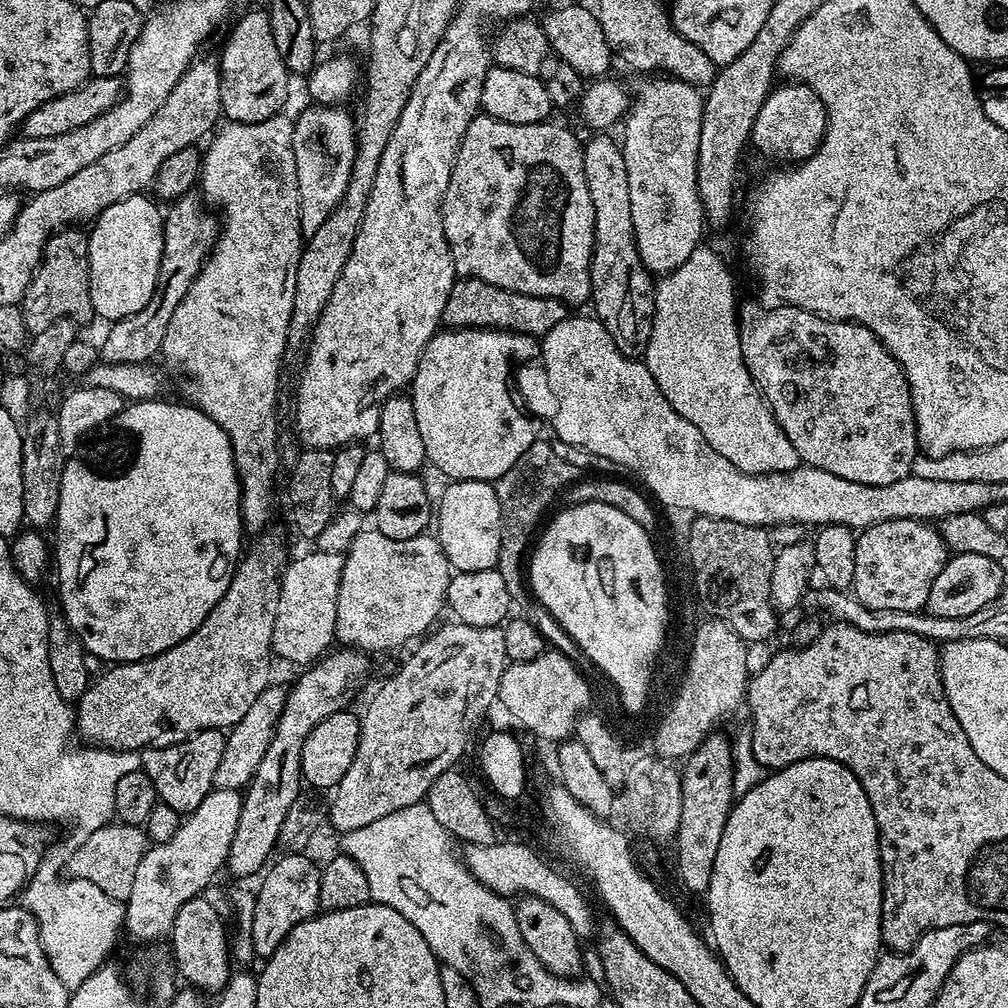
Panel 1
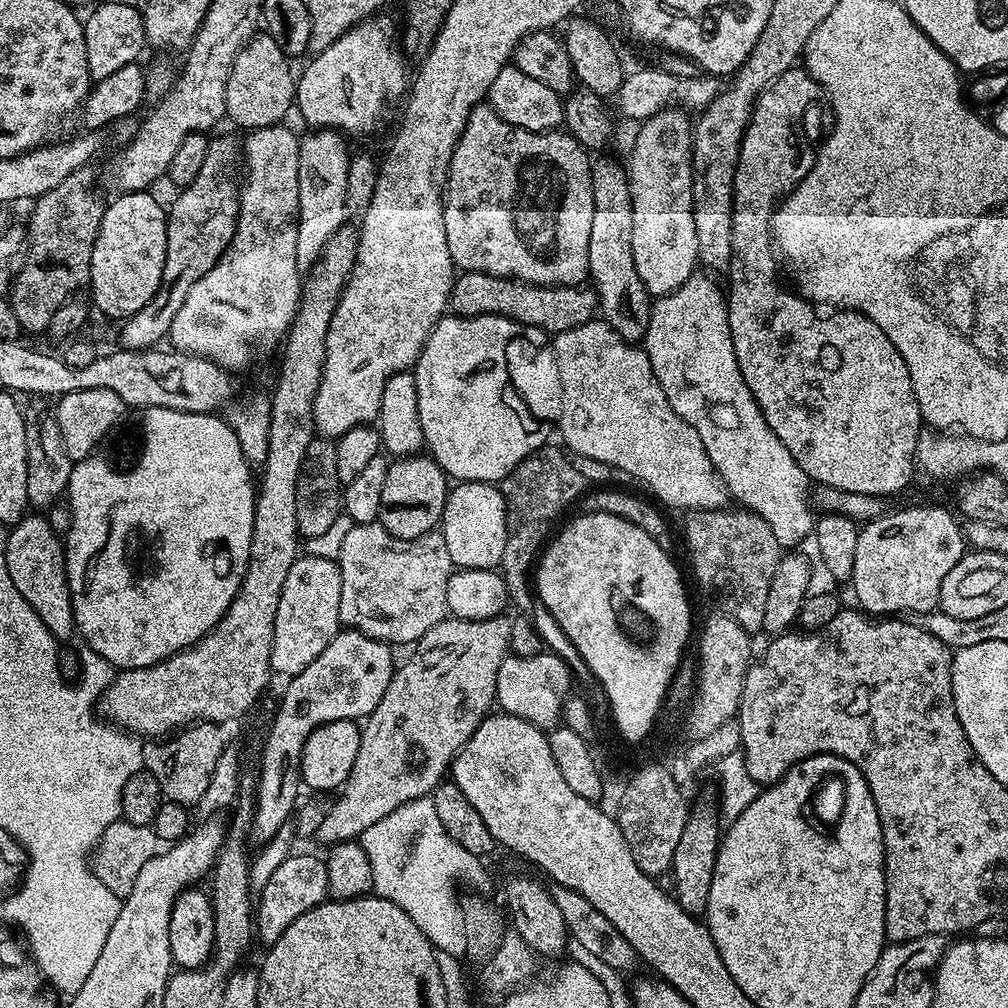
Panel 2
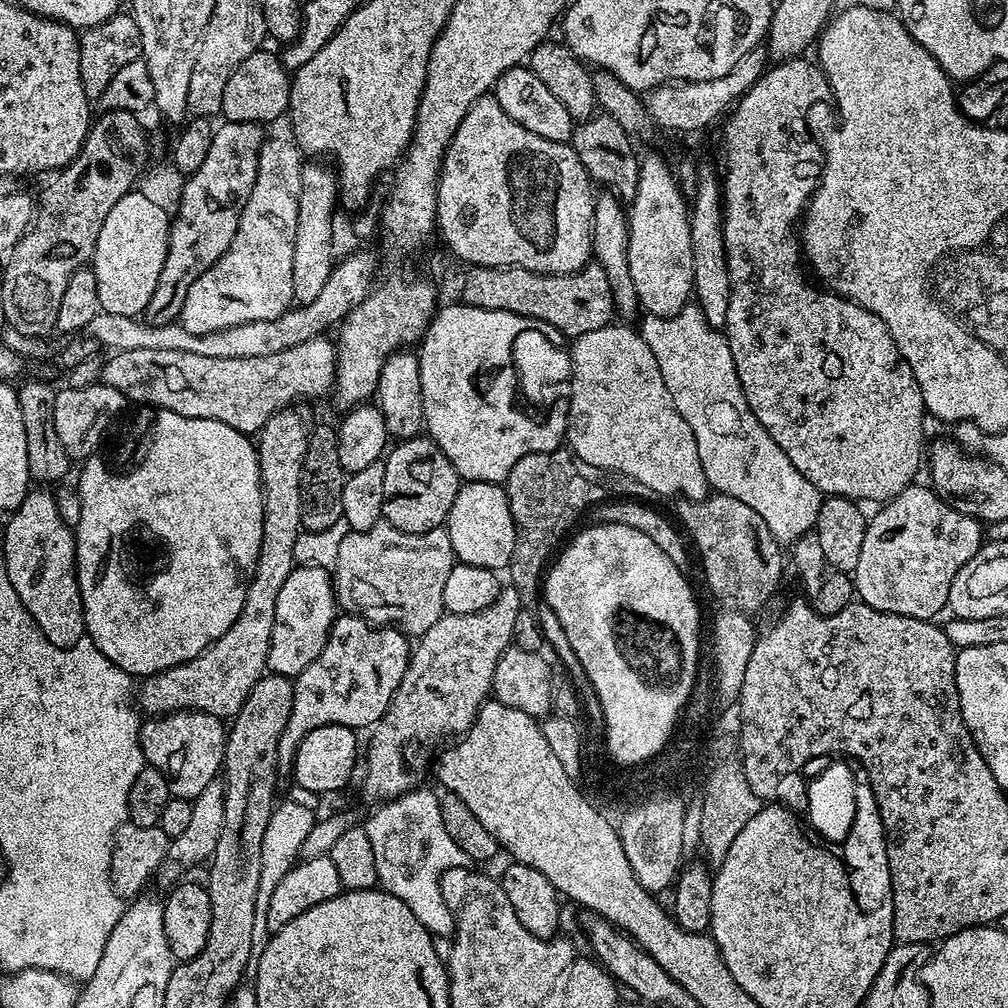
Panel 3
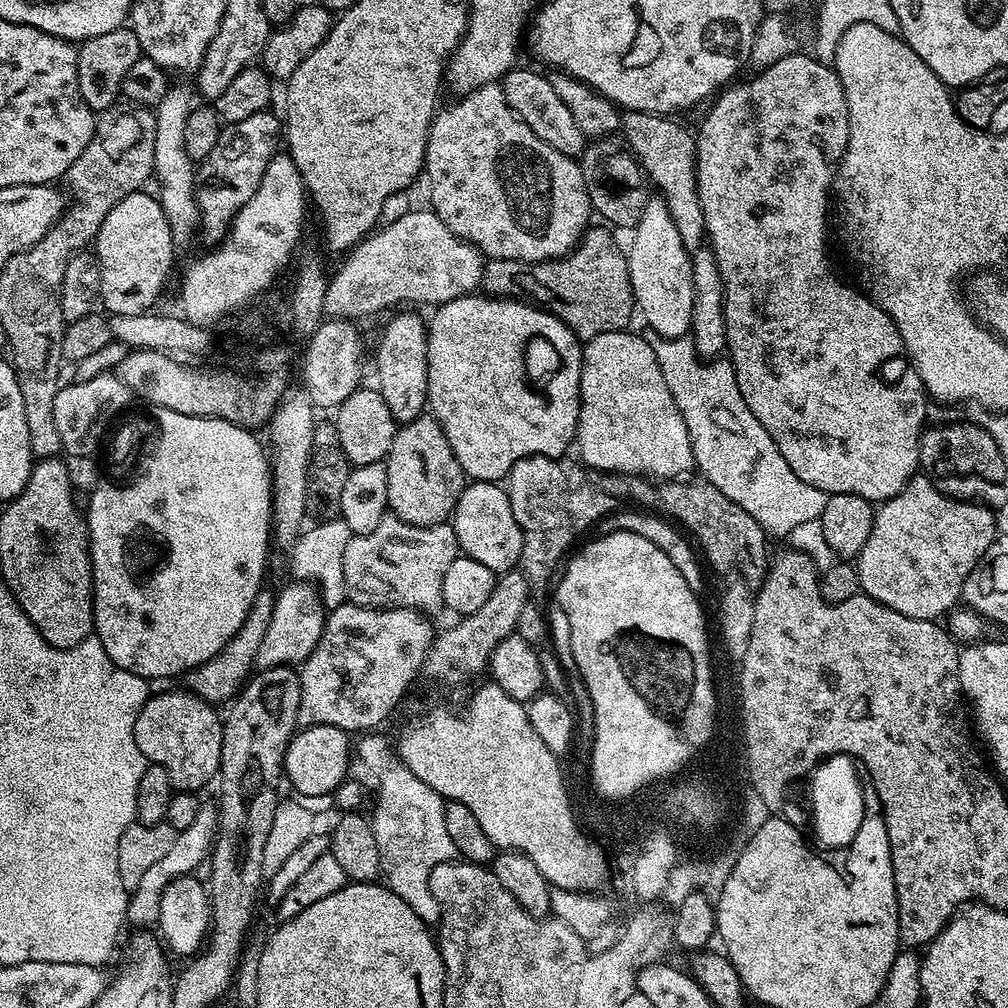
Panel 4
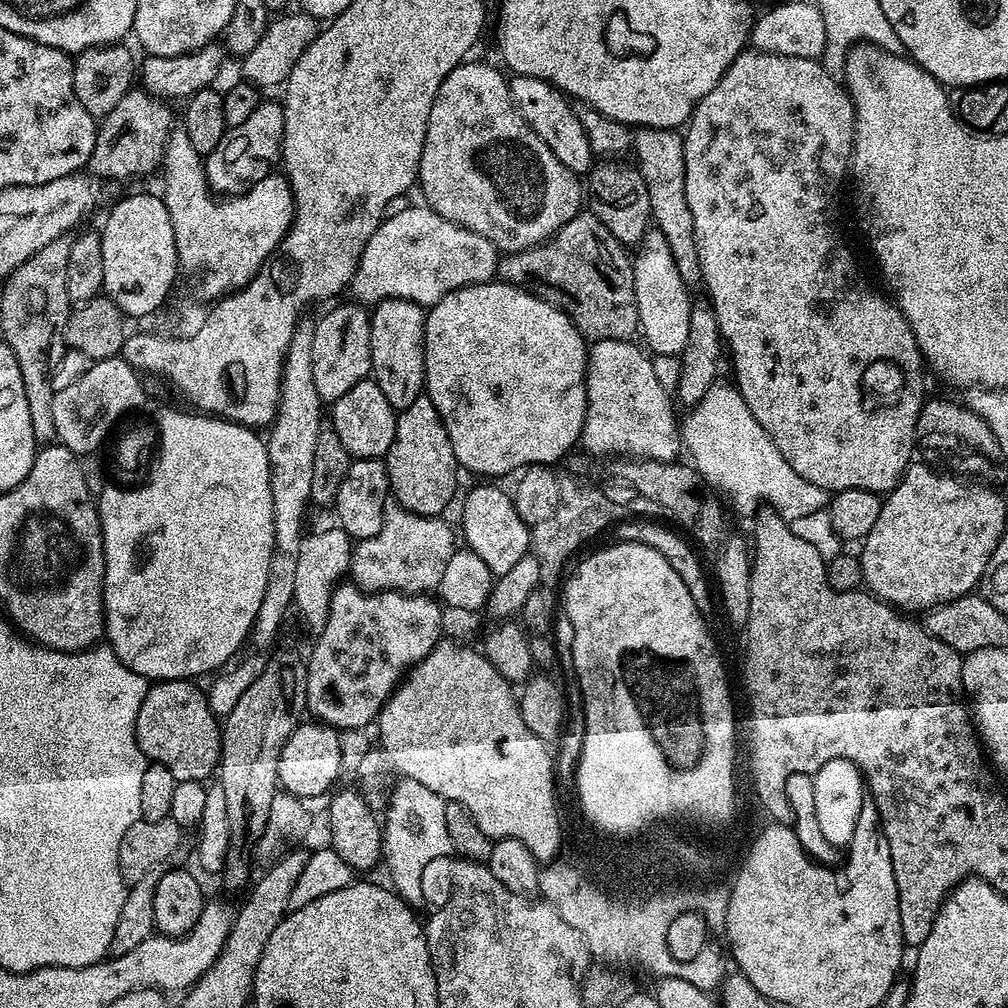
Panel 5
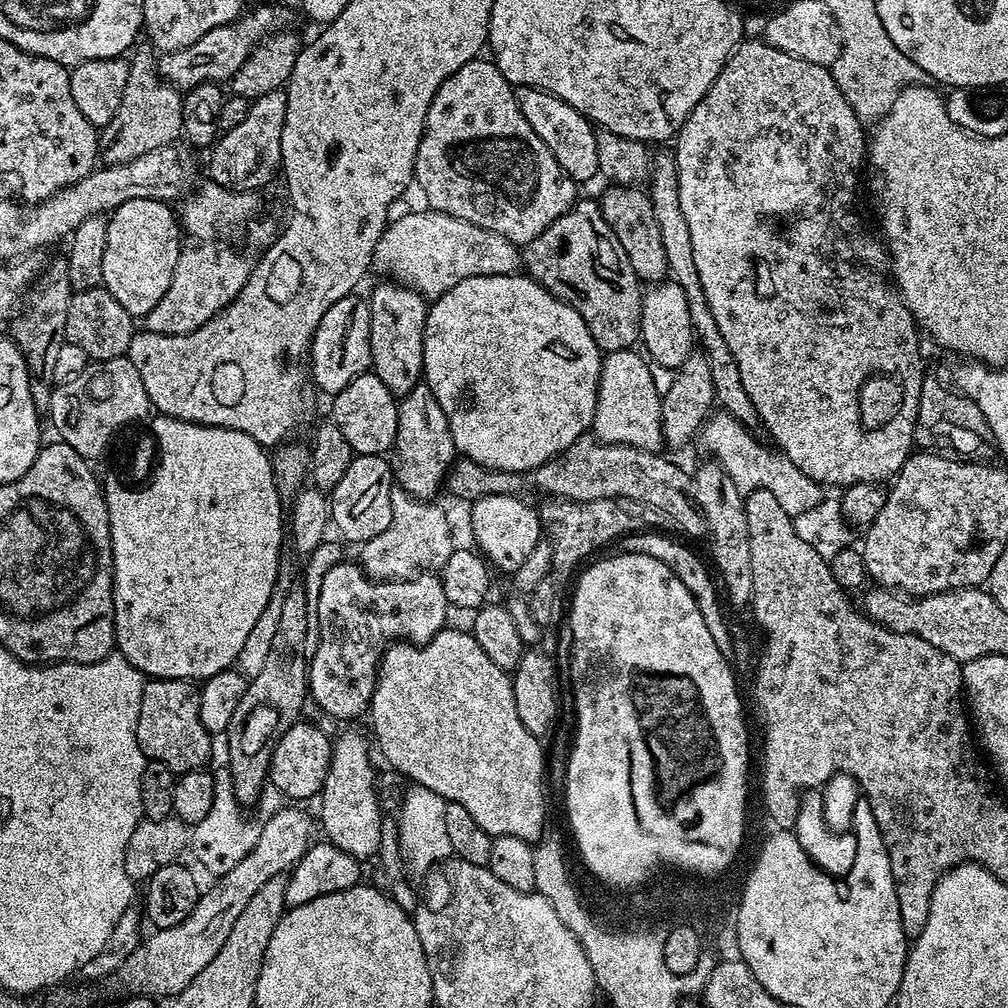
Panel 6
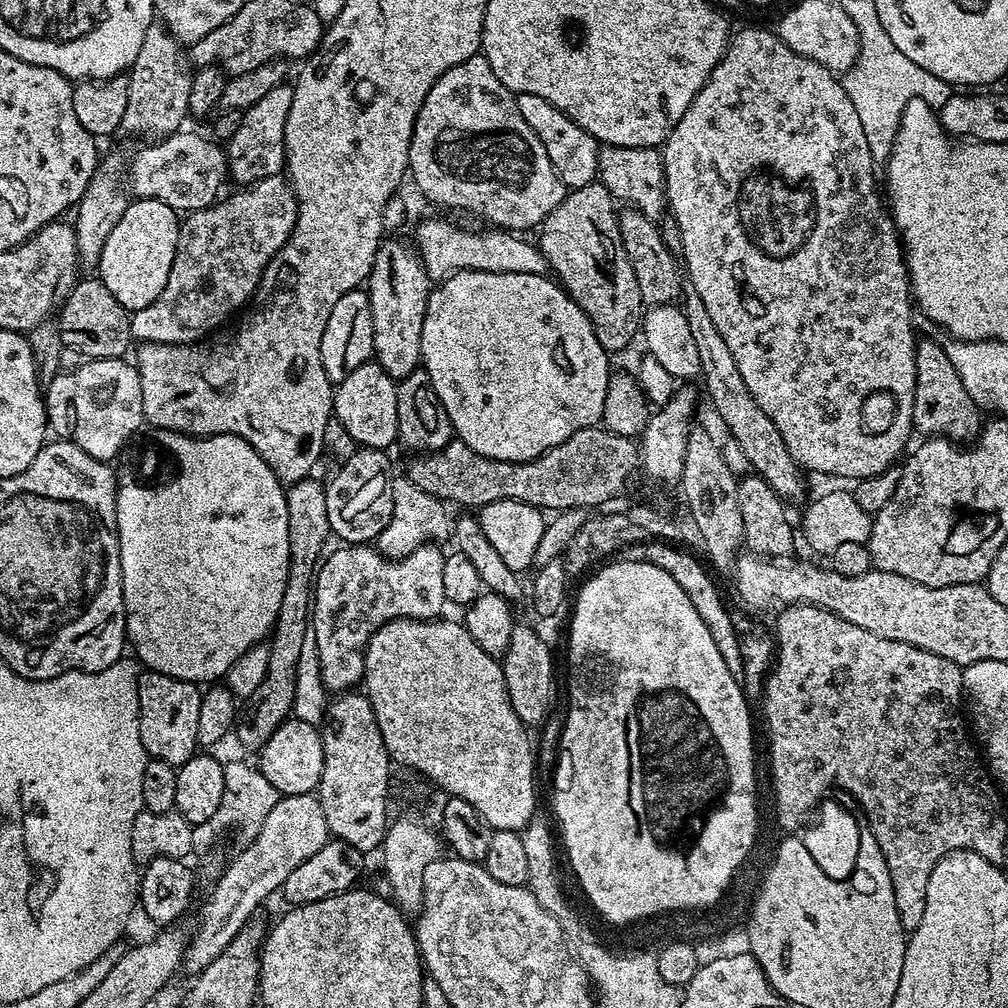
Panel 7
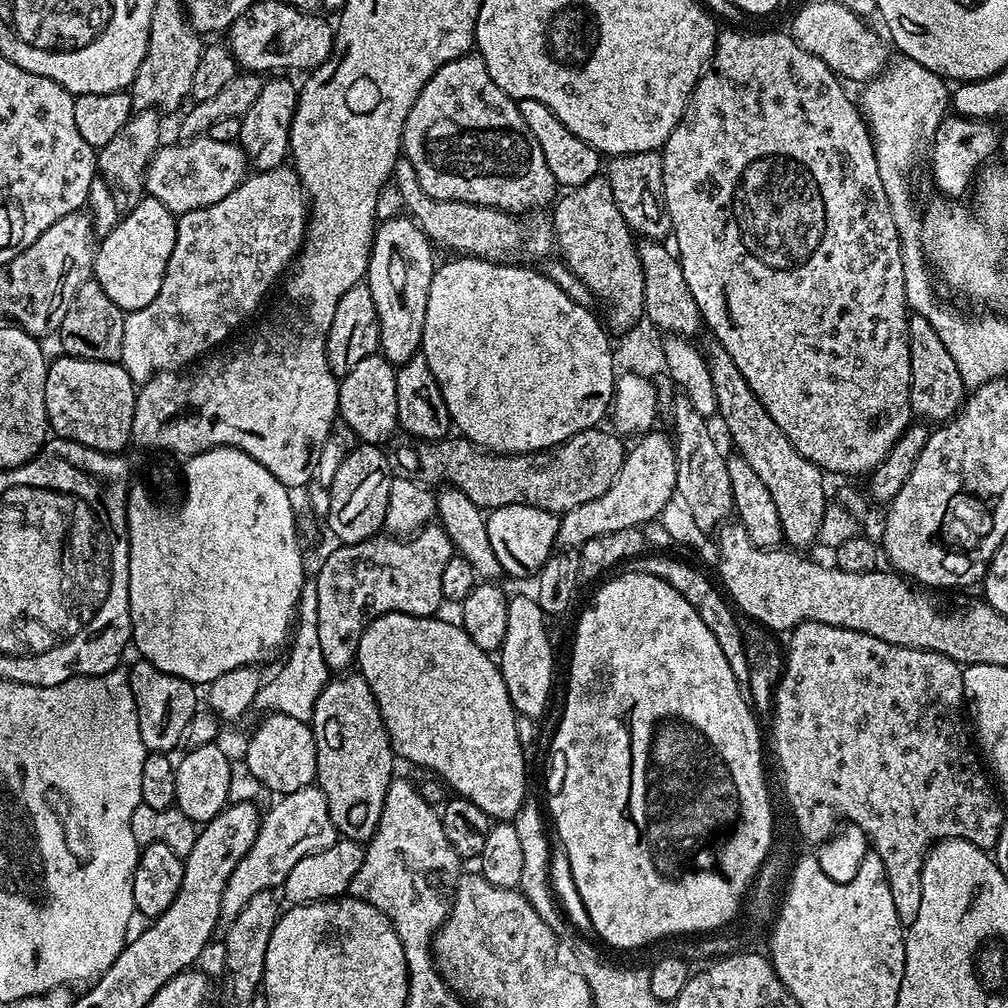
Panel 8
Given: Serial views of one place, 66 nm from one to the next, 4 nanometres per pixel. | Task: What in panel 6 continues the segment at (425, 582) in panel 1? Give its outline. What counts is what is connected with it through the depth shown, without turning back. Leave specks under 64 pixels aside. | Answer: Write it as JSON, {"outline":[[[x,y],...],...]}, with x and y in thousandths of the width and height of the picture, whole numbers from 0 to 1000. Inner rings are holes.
{"outline":[[[391,482],[387,486],[387,510],[387,522],[383,522],[379,530],[356,541],[355,559],[362,571],[371,575],[404,575],[406,571],[442,562],[442,554],[446,554],[450,543],[448,520],[433,498],[417,496]]]}

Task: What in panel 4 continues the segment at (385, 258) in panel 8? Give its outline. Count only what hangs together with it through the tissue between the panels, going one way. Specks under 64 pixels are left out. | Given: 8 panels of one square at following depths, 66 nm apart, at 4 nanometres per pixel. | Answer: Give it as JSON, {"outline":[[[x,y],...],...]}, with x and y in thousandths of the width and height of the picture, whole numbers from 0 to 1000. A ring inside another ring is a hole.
{"outline":[[[397,310],[381,321],[373,341],[373,378],[371,384],[379,391],[394,422],[422,412],[425,400],[425,331],[422,314],[413,310]]]}

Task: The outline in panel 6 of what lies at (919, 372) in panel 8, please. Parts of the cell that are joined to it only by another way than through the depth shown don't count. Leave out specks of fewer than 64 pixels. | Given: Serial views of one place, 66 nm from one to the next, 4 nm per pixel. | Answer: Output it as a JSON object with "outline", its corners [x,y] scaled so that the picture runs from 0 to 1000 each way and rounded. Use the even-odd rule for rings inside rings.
{"outline":[[[925,375],[918,376],[915,391],[911,395],[908,439],[913,442],[933,442],[929,440],[941,437],[952,447],[949,449],[961,457],[983,457],[984,448],[986,452],[985,441],[981,439],[984,428],[980,425],[978,415],[974,415],[974,407],[970,407],[970,403],[966,403],[966,399],[962,399],[962,395],[955,393],[951,387],[941,385]]]}

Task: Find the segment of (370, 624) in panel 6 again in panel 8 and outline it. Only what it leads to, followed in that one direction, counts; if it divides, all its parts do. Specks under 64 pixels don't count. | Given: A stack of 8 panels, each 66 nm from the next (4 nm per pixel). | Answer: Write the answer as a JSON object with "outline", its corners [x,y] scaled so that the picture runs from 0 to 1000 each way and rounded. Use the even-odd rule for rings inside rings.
{"outline":[[[426,522],[416,525],[404,540],[392,536],[389,530],[374,530],[354,540],[337,540],[317,560],[313,567],[313,629],[312,635],[319,643],[323,661],[337,669],[350,662],[355,637],[369,616],[384,607],[398,607],[408,611],[432,612],[438,600],[438,565],[450,550],[449,540],[439,523]]]}

